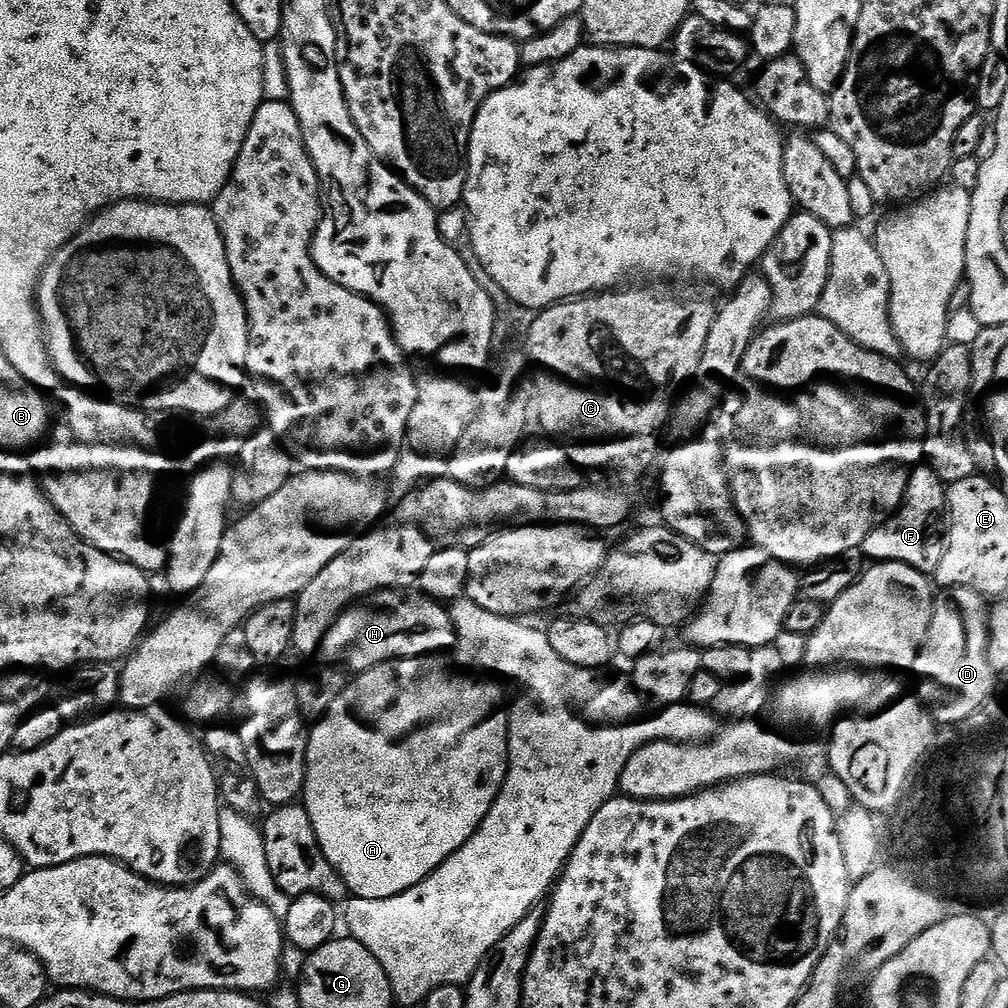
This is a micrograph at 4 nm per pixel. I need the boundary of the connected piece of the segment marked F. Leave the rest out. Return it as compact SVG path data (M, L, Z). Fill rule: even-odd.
M917 466L908 474L908 485L904 491L904 501L900 507L884 521L883 524L877 526L862 545L862 551L869 561L898 562L910 566L914 570L925 574L935 574L938 566L944 557L944 548L941 547L942 540L936 535L940 532L940 527L945 527L946 517L948 516L948 485L942 482L942 478L938 478L938 474L934 474L934 470L927 466Z

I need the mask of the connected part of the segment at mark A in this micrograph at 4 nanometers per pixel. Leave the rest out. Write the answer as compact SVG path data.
M433 654L410 656L407 660L387 660L370 670L353 675L334 706L330 706L327 714L315 721L308 732L302 803L310 814L310 822L314 826L318 846L322 846L322 854L326 854L330 866L334 866L353 897L361 896L371 900L394 898L418 886L431 872L438 870L442 862L449 860L457 850L466 846L466 842L470 842L472 835L482 826L486 814L490 814L490 806L494 806L504 785L508 773L509 709L506 707L506 696L500 693L501 685L495 679L483 675L471 676L468 672L459 672L444 658L443 655Z

